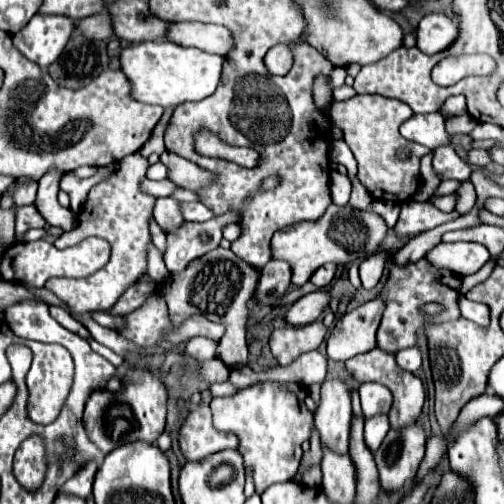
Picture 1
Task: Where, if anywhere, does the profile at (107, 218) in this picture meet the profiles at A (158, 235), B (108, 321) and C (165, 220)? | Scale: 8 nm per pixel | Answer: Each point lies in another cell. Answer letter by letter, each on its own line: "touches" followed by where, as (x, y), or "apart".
A: touches (149, 229)
B: touches (99, 310)
C: touches (153, 208)

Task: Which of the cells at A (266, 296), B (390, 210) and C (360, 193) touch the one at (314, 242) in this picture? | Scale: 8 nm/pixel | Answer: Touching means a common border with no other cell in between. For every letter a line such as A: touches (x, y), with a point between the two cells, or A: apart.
A: touches (288, 263)
B: touches (381, 216)
C: touches (358, 207)

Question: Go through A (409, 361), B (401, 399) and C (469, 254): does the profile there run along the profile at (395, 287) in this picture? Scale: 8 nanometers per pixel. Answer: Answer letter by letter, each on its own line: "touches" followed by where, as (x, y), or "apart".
A: touches (405, 347)
B: touches (385, 350)
C: touches (442, 267)

